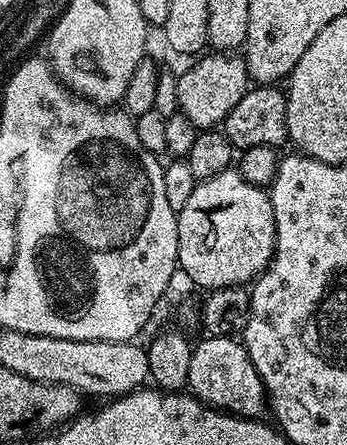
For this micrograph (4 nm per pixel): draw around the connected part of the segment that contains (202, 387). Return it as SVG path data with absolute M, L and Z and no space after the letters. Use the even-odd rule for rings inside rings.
M203 336L192 345L187 390L204 406L214 406L241 418L262 419L269 410L267 389L261 376L257 376L257 368L253 368L253 360L249 360L249 352L235 336Z

